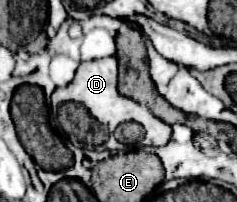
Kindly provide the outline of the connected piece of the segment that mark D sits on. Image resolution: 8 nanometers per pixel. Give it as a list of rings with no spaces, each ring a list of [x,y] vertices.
[[[106,57],[106,59],[96,59],[96,61],[84,61],[84,63],[80,63],[74,81],[68,83],[66,87],[56,89],[52,93],[52,107],[58,107],[64,101],[76,101],[76,103],[86,105],[88,111],[90,111],[90,115],[98,123],[106,125],[110,129],[110,133],[120,123],[124,123],[124,121],[136,121],[136,123],[144,125],[144,129],[146,129],[146,141],[142,141],[144,147],[150,147],[150,145],[166,145],[170,141],[172,127],[168,123],[164,123],[158,117],[154,117],[150,113],[150,109],[144,109],[144,105],[136,103],[130,97],[122,97],[118,93],[118,61],[116,61],[116,57]]]

